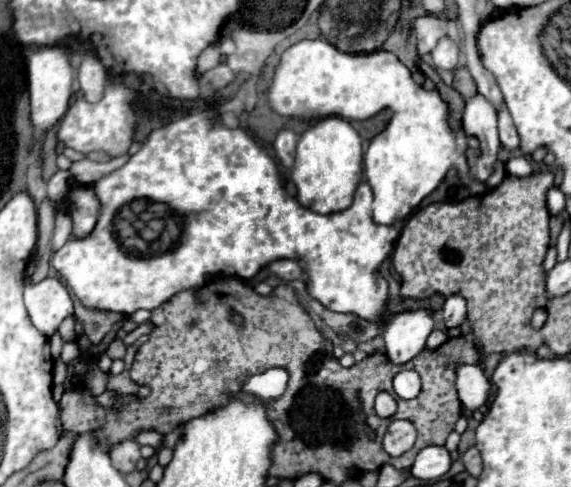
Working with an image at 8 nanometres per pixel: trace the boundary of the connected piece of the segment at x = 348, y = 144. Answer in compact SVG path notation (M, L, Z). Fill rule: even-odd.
M340 116L320 118L298 140L292 182L298 188L298 202L318 214L340 212L352 204L354 190L362 178L362 140L352 124Z

